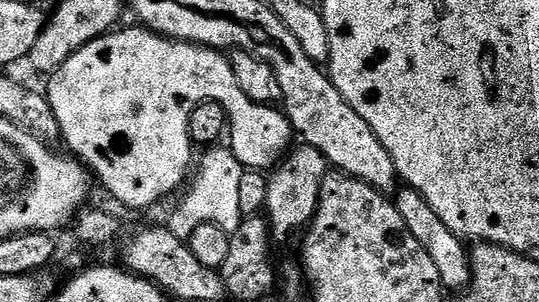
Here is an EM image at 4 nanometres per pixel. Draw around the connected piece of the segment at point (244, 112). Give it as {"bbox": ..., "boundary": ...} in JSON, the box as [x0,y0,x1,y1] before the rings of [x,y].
{"bbox":[46,25,294,207],"boundary":[[[143,25],[135,26],[128,27],[125,31],[120,31],[121,29],[113,30],[111,33],[99,36],[96,40],[92,40],[84,47],[78,49],[57,71],[50,75],[50,78],[47,80],[49,81],[48,89],[46,89],[50,109],[53,110],[60,126],[59,138],[68,142],[69,148],[67,147],[67,150],[88,168],[89,172],[98,180],[98,183],[98,178],[100,178],[101,185],[118,202],[125,203],[128,207],[152,207],[159,199],[166,198],[171,191],[178,190],[177,192],[179,192],[185,186],[186,180],[190,175],[190,169],[188,173],[188,166],[192,163],[192,150],[194,150],[194,144],[190,137],[190,113],[194,113],[194,109],[200,103],[217,103],[222,105],[222,109],[228,118],[231,134],[240,135],[238,154],[240,164],[247,170],[267,172],[269,169],[275,168],[287,156],[294,143],[292,122],[288,120],[288,116],[283,110],[277,109],[272,105],[255,103],[242,91],[242,86],[238,85],[238,80],[232,68],[232,60],[223,50],[214,47],[198,47],[194,43],[181,43],[178,39],[168,39],[164,35],[158,35]]]}

